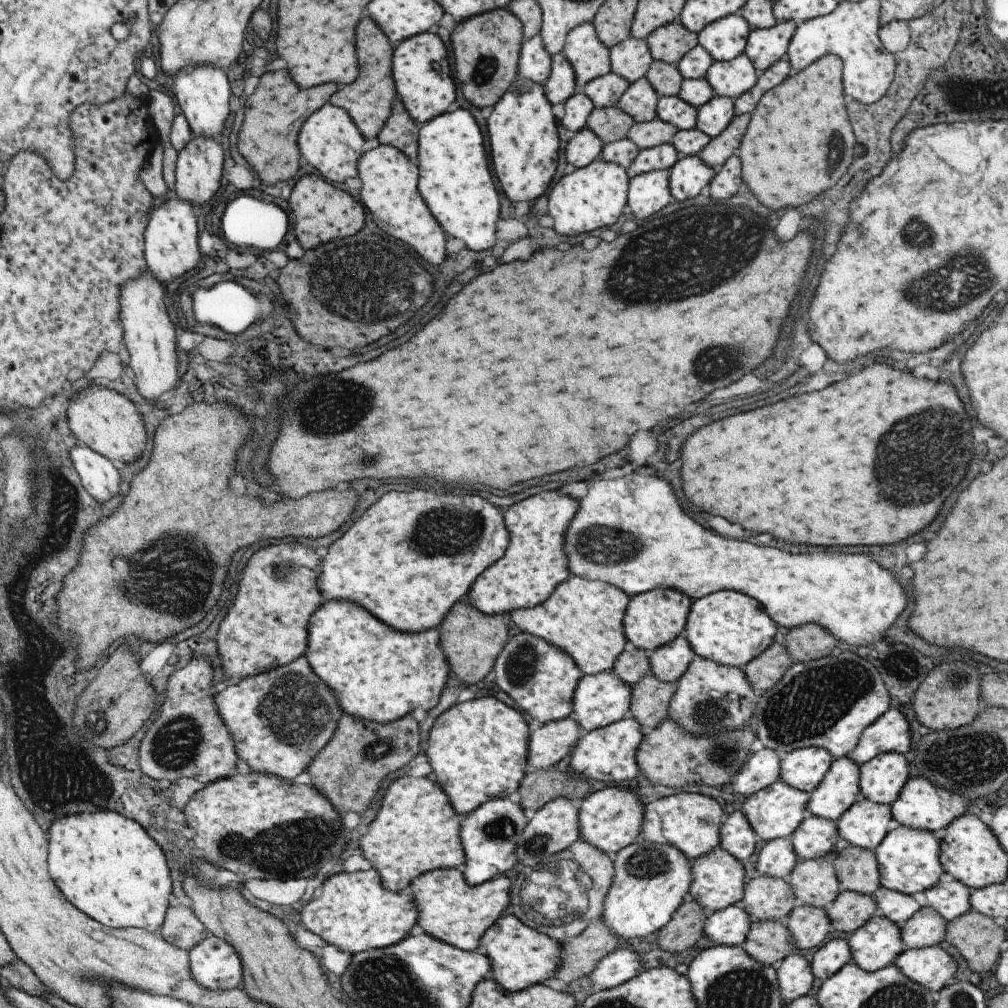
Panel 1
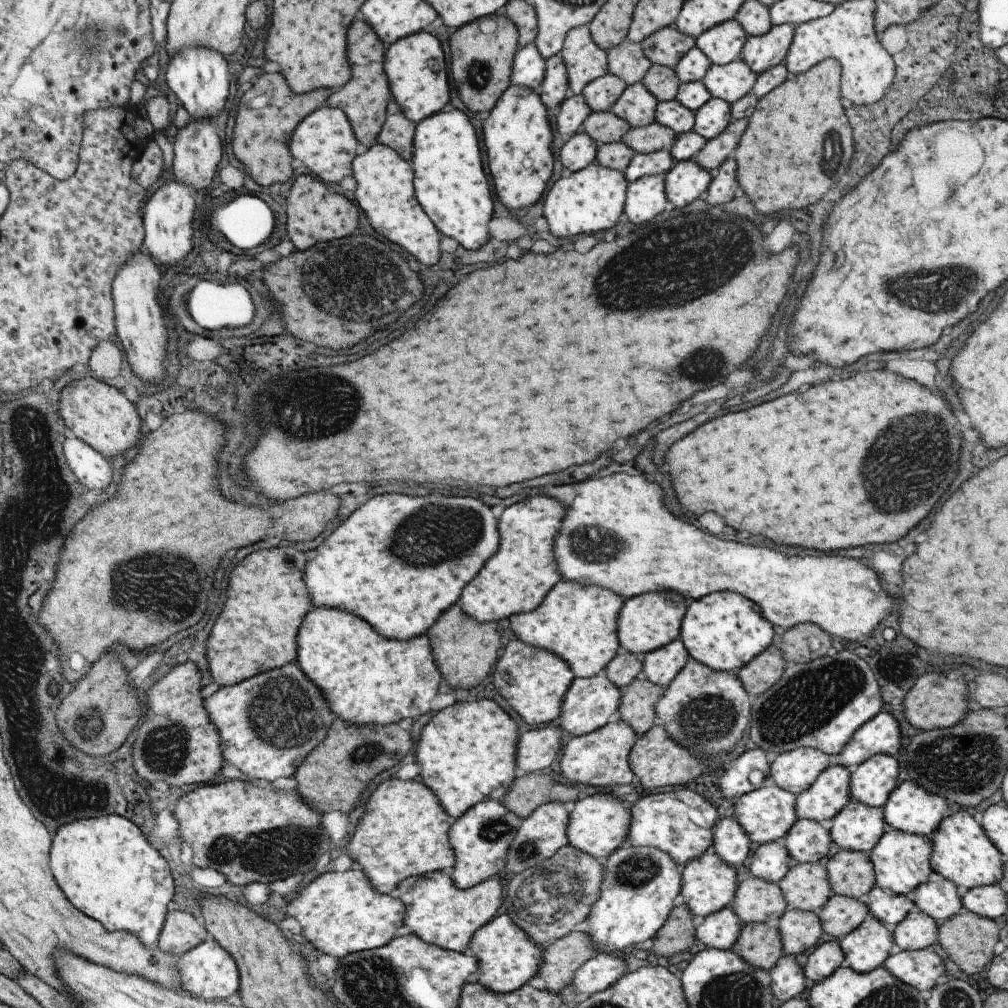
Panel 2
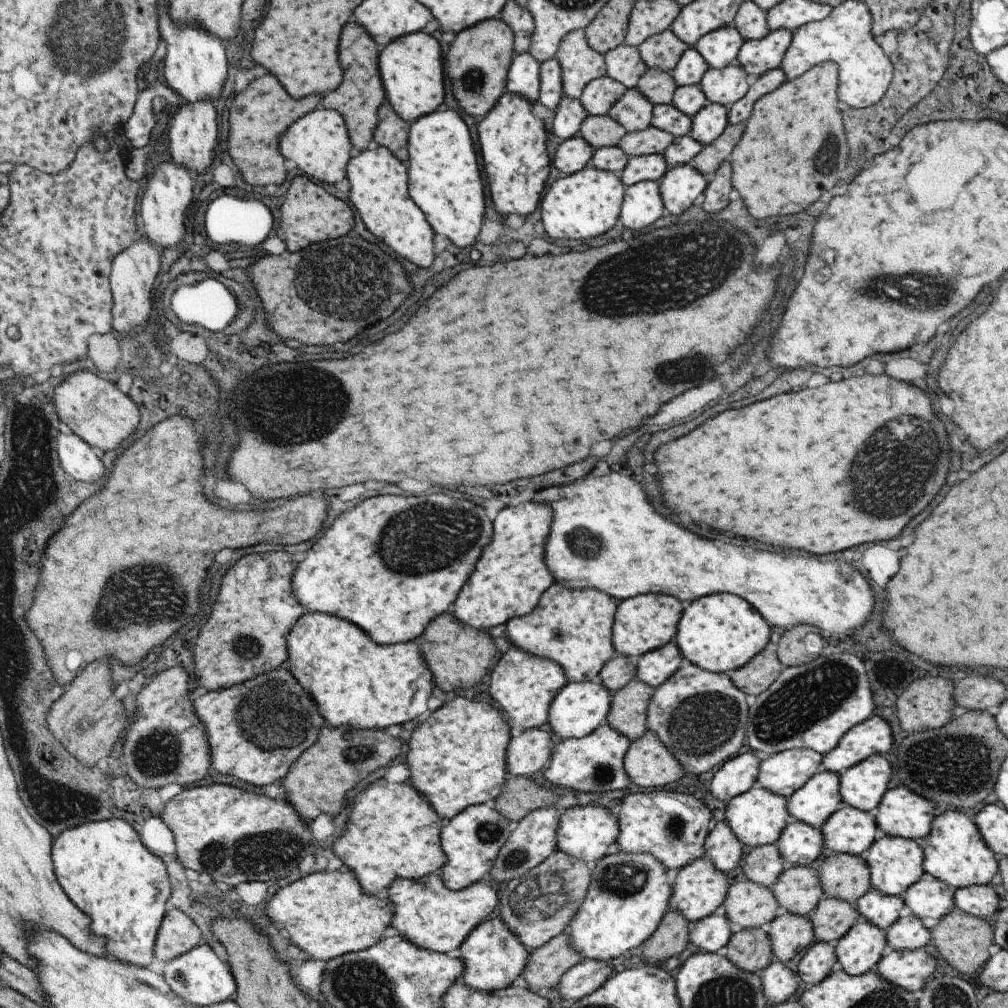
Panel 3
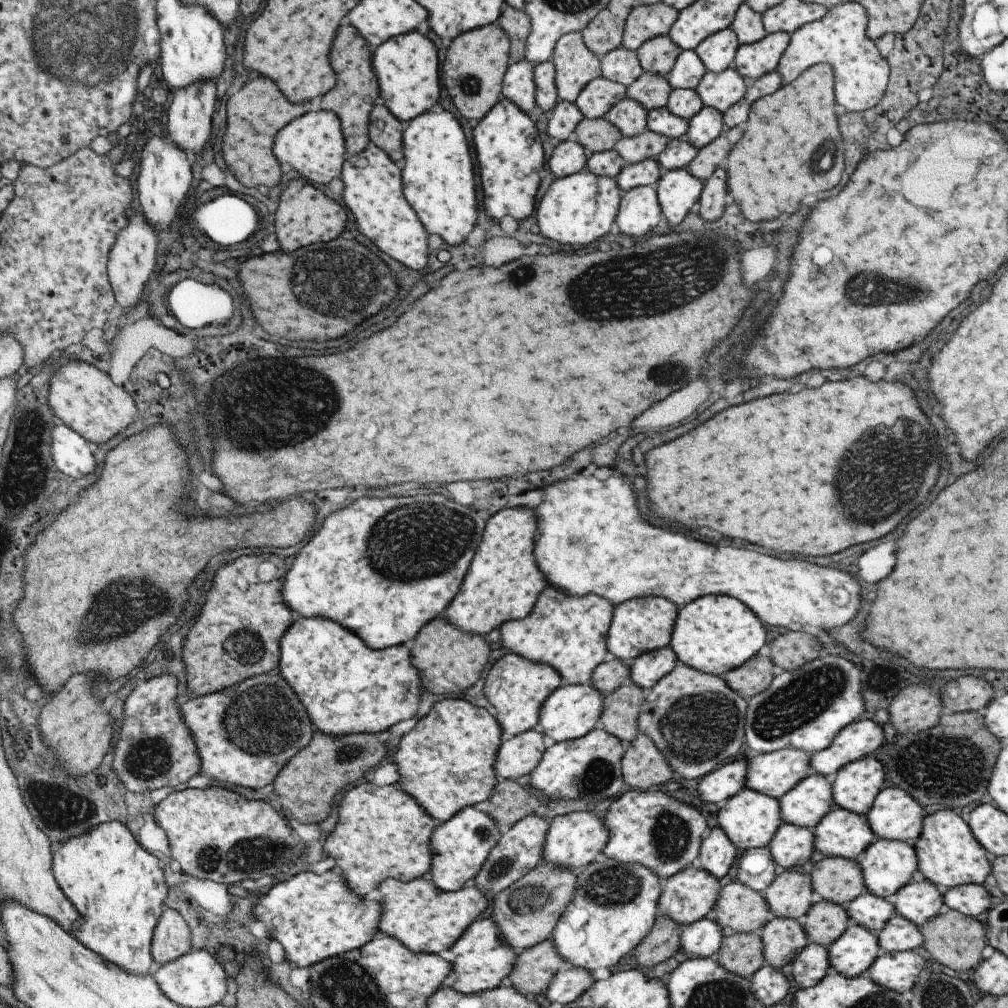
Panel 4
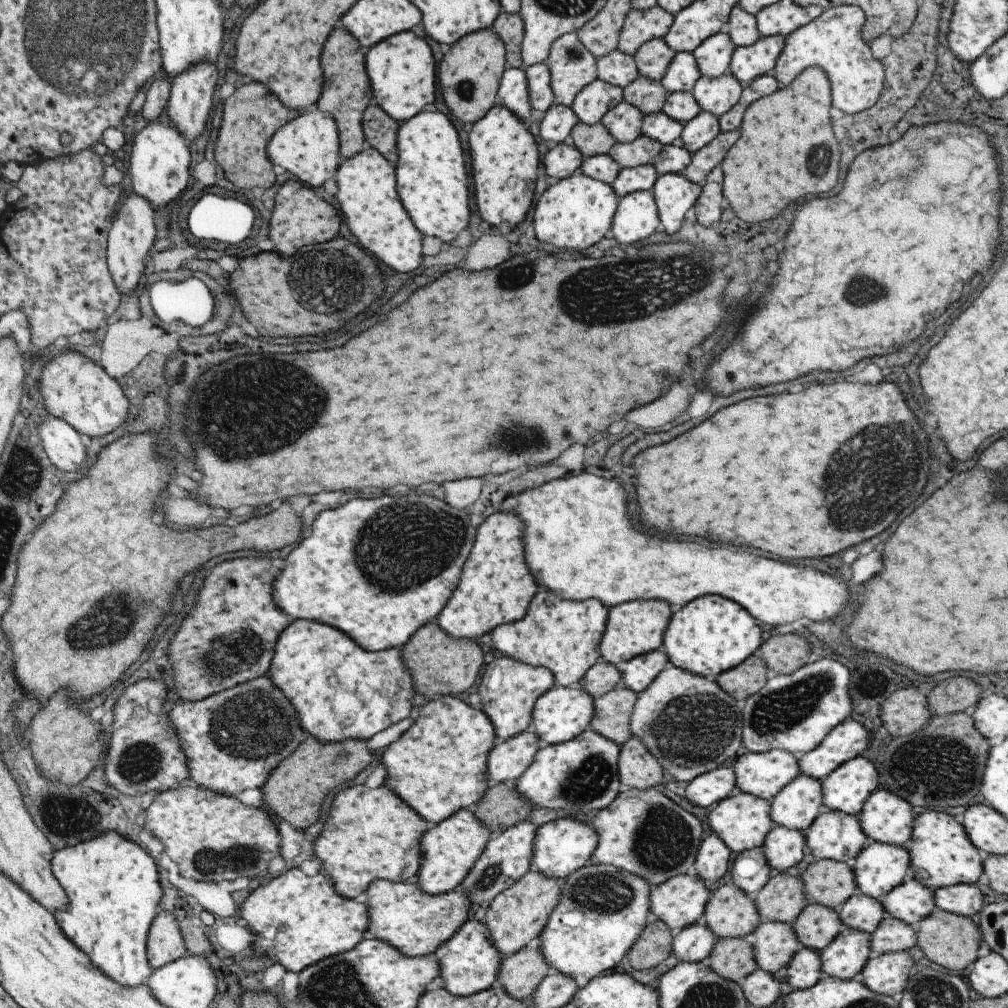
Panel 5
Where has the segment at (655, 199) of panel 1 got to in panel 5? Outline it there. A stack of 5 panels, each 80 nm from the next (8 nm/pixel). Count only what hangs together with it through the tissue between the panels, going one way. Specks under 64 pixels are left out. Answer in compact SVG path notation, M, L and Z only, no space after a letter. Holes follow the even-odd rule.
M635 191L618 199L610 228L619 244L631 244L653 234L659 222L651 191Z

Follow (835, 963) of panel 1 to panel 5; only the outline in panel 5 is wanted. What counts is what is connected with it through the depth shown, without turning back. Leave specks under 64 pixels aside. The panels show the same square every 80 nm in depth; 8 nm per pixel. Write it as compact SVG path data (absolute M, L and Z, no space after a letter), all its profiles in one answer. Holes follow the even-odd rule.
M802 947L788 962L786 983L794 989L813 986L823 976L820 953L812 948Z

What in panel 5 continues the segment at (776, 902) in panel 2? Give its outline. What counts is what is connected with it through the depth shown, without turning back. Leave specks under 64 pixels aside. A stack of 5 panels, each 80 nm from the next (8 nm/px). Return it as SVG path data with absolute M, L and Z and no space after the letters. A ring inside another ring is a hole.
M733 883L719 886L704 906L703 921L716 938L744 937L763 922L753 898Z

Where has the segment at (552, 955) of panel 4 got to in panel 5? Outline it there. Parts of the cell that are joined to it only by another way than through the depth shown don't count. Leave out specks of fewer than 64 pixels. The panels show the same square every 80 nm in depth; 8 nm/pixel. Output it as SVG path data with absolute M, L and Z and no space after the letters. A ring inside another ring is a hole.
M527 946L502 958L496 980L501 982L501 988L506 995L527 1001L547 976L547 970L549 965L544 961L539 947Z

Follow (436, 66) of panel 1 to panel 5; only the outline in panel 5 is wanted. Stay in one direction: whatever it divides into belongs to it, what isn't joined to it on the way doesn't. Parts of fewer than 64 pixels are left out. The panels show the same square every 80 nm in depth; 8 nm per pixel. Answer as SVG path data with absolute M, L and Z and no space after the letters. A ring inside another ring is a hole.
M403 31L374 44L364 54L364 67L372 92L372 102L400 123L415 116L425 104L433 103L435 62L424 37Z

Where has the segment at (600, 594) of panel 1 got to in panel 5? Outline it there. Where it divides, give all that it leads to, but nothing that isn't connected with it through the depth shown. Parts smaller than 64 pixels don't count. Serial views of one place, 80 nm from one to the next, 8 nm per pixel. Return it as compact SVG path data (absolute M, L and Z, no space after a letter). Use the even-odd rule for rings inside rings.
M536 592L525 616L496 626L491 632L493 651L553 673L555 686L575 686L601 656L598 649L606 627L608 608L597 600L561 600L553 592Z

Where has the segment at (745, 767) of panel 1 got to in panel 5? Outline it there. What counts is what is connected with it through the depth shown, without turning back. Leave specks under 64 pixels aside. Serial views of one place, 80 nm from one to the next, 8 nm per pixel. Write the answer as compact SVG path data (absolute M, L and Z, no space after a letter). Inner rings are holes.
M721 766L701 773L687 782L684 797L692 806L705 808L729 797L735 791L734 787L731 766Z

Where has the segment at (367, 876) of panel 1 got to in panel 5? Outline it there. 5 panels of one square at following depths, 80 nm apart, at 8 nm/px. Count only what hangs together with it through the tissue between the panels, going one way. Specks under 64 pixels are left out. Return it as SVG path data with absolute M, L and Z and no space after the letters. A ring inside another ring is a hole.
M294 868L275 877L265 886L259 886L247 896L240 909L240 923L251 928L255 934L248 952L264 958L273 953L276 962L285 971L299 972L325 957L348 951L366 938L368 910L365 903L339 896L334 891L333 881L325 872L308 876L299 868Z

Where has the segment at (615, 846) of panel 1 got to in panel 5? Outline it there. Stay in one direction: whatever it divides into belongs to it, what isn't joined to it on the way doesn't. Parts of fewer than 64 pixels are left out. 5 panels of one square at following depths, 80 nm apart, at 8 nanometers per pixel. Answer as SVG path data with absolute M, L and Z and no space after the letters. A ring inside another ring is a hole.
M563 817L542 824L537 829L532 842L532 857L530 866L540 875L550 877L567 877L576 871L592 857L598 841L597 833L588 822L577 820L575 817Z

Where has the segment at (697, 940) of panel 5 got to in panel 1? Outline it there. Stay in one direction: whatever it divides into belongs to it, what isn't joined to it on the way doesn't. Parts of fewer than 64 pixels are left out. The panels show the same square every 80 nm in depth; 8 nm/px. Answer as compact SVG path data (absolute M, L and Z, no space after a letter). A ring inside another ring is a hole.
M741 904L729 905L707 915L703 935L715 944L741 946L750 924L751 918Z

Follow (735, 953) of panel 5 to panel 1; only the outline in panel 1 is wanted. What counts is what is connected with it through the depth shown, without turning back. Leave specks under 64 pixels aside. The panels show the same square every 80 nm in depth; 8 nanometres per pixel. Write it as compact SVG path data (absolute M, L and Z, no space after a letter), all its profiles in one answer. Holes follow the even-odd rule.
M782 920L751 921L741 948L757 962L772 966L796 952Z

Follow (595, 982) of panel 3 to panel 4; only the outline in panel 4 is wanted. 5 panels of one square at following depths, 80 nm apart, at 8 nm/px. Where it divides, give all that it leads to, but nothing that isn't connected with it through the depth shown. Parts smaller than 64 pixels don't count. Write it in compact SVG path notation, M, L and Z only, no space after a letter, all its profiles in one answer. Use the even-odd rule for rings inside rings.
M580 967L557 972L543 992L549 1003L567 1005L576 1000L594 984L592 974Z

